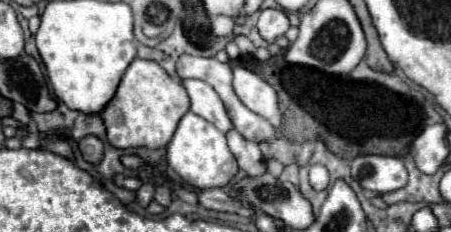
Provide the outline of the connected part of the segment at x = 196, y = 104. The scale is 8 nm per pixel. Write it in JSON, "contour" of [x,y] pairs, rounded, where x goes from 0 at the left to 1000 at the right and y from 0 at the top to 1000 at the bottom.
{"contour":[[[399,341],[399,358],[421,418],[421,478],[452,504],[470,539],[479,539],[488,565],[514,556],[514,522],[506,513],[506,487],[497,470],[492,427],[483,418],[483,401],[457,349]]]}

